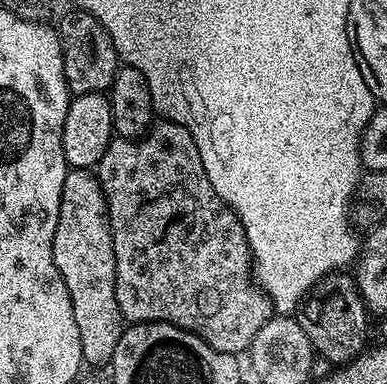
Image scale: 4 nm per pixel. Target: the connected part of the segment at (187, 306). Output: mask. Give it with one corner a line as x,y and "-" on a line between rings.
163,120
161,123
155,124
153,128
147,132
146,136
141,139
114,139
111,140
110,146
104,151
102,158
98,160
96,166
96,176
100,184
102,184
102,193
106,196
106,216
110,218
110,234
114,240
114,254
116,255
116,303
120,307
123,318
130,323
145,323
148,321
167,321
170,325
179,325
181,329
186,329
190,333
196,333
198,336
203,337
206,342
212,347
216,347
216,351
221,353
232,353
235,355
242,355
249,350
253,340
256,339
257,332
271,317
275,316
274,303
270,300
268,294
262,290
261,285
258,284
253,272
252,272
252,254
250,251
250,244
246,238
246,228
242,226
242,219
230,208
229,205
224,204
220,199
220,195
216,195
216,191
212,187
212,183
208,183
208,175
204,171
204,163
200,159
200,151
196,147
196,143
192,139
192,135
182,125
176,124
174,121

